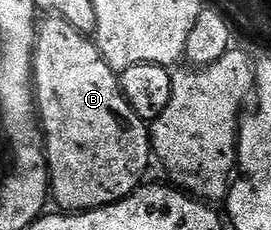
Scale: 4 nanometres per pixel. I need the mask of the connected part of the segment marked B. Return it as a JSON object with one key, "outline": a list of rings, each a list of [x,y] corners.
{"outline":[[[57,16],[41,19],[36,26],[36,49],[32,55],[32,82],[38,119],[46,141],[50,196],[65,213],[88,212],[126,198],[145,179],[148,156],[153,155],[149,125],[126,102],[120,92],[120,78],[104,61],[92,36],[84,36],[70,22]]]}

